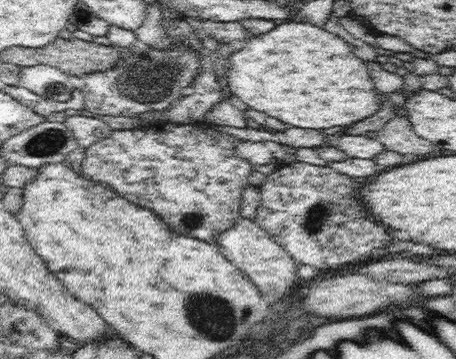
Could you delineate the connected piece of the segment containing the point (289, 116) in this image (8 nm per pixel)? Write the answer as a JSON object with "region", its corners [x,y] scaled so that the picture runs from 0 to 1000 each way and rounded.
{"region":[[[649,53],[607,61],[603,72],[588,95],[546,100],[548,111],[539,117],[539,128],[524,123],[518,145],[504,150],[493,217],[513,270],[539,284],[548,301],[583,312],[588,323],[601,323],[636,351],[689,362],[768,351],[838,301],[831,256],[807,201],[807,178],[789,167],[750,106],[724,95],[711,78]]]}

